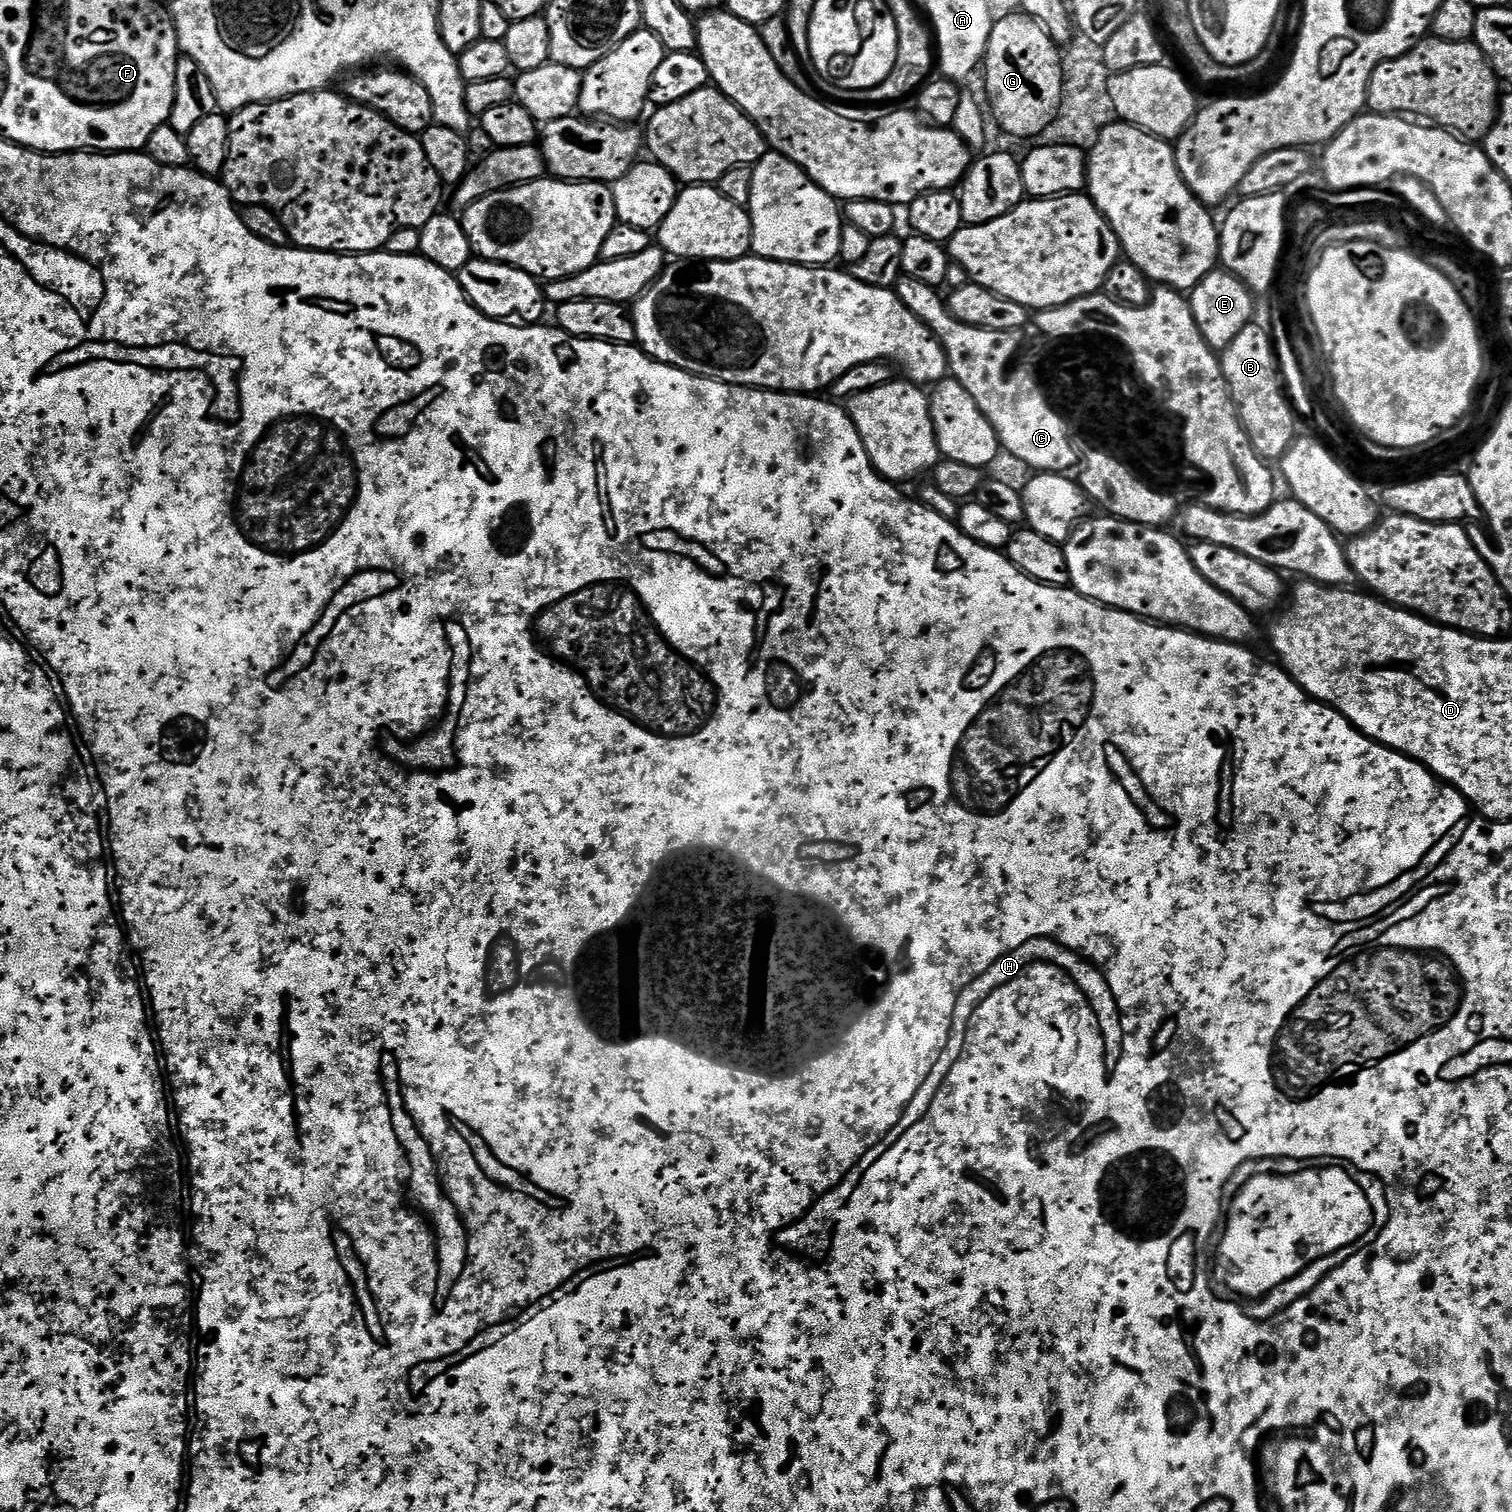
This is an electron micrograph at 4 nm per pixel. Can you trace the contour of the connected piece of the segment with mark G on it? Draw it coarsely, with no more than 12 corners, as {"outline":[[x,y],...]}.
{"outline":[[1030,16],[995,21],[982,73],[991,119],[1043,137],[1061,49]]}

